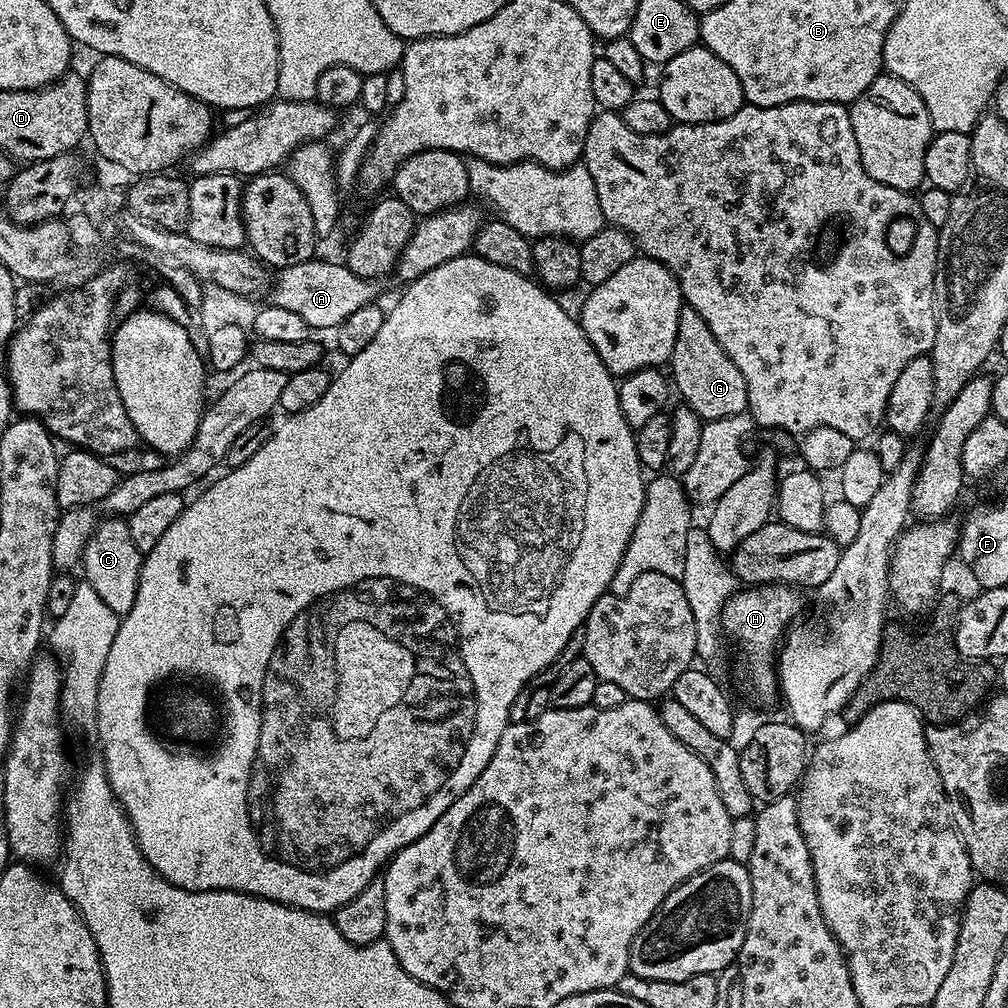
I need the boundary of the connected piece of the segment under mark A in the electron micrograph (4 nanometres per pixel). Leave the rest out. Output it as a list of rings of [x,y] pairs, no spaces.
[[[313,258],[279,269],[270,288],[270,303],[300,315],[302,322],[306,322],[309,329],[335,330],[342,322],[346,322],[346,318],[350,318],[350,314],[354,314],[354,310],[362,310],[362,306],[377,299],[378,284],[376,280],[363,280],[361,276],[354,274],[349,270],[347,263],[331,264],[328,260],[320,259]]]

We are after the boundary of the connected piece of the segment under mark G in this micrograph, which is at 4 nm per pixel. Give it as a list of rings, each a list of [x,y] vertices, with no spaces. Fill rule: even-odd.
[[[683,307],[678,318],[678,338],[674,338],[674,350],[670,361],[670,380],[680,391],[680,400],[690,411],[707,422],[718,418],[730,418],[734,414],[742,414],[748,407],[748,391],[746,378],[742,378],[742,370],[730,362],[726,350],[718,346],[718,338],[710,334],[710,326],[702,322],[702,314],[690,307]]]

